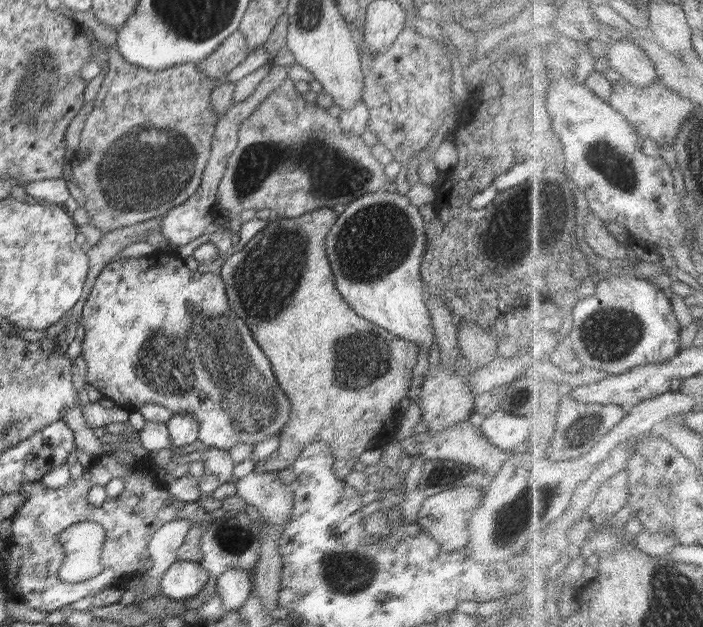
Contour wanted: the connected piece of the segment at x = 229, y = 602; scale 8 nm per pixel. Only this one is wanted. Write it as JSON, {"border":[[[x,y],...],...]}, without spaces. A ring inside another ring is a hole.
{"border":[[[232,569],[217,578],[217,592],[224,609],[238,610],[244,605],[253,588],[252,573],[242,569]]]}

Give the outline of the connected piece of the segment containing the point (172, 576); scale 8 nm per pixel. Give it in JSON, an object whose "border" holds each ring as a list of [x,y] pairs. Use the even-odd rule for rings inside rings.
{"border":[[[176,561],[160,580],[160,594],[175,601],[196,596],[208,582],[209,572],[199,563]]]}

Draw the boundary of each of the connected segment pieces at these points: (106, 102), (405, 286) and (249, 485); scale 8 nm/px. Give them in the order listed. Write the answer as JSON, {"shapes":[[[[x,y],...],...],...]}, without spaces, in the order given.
{"shapes":[[[[117,45],[110,46],[107,50],[107,61],[109,62],[108,73],[104,77],[104,80],[102,80],[100,89],[94,99],[94,109],[88,114],[88,118],[84,122],[80,142],[78,142],[78,147],[74,150],[73,160],[70,162],[74,181],[78,183],[78,187],[82,188],[82,206],[85,207],[85,210],[88,211],[92,219],[89,226],[94,226],[103,235],[114,230],[119,230],[120,228],[145,222],[146,220],[162,217],[172,208],[182,205],[188,198],[191,198],[196,193],[196,189],[202,184],[203,171],[211,155],[212,139],[216,123],[220,119],[218,114],[214,114],[210,101],[211,92],[217,83],[214,79],[208,78],[204,72],[200,72],[196,63],[180,64],[159,71],[148,70],[125,61],[124,57],[118,52]]],[[[398,191],[369,192],[347,205],[325,239],[325,252],[331,264],[336,289],[351,310],[370,323],[398,335],[402,340],[415,342],[420,350],[430,350],[435,338],[425,300],[426,288],[421,279],[421,264],[428,245],[425,222],[419,208],[410,203],[407,195]]],[[[255,469],[236,485],[243,503],[256,506],[266,523],[286,528],[294,507],[293,487],[280,480],[277,471]]]]}

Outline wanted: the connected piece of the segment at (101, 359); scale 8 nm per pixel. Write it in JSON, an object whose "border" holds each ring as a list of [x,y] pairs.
{"border":[[[157,251],[146,258],[126,258],[106,264],[100,271],[82,310],[81,324],[85,330],[81,357],[87,364],[87,382],[97,388],[104,398],[109,398],[118,407],[159,404],[173,414],[192,414],[199,422],[199,440],[207,448],[229,451],[238,444],[256,444],[270,436],[280,434],[282,427],[290,420],[290,402],[274,376],[271,362],[254,340],[251,330],[244,322],[234,322],[236,314],[226,296],[224,281],[218,271],[200,273],[187,267],[177,254]]]}

